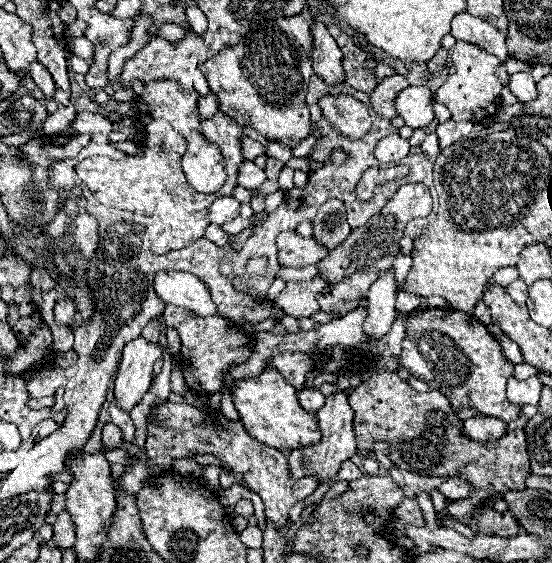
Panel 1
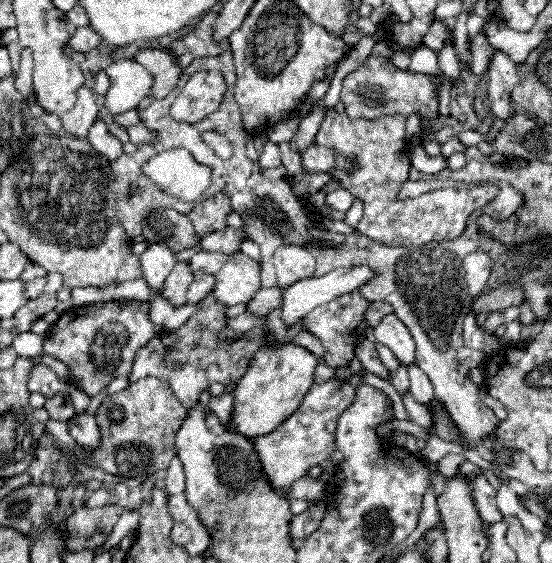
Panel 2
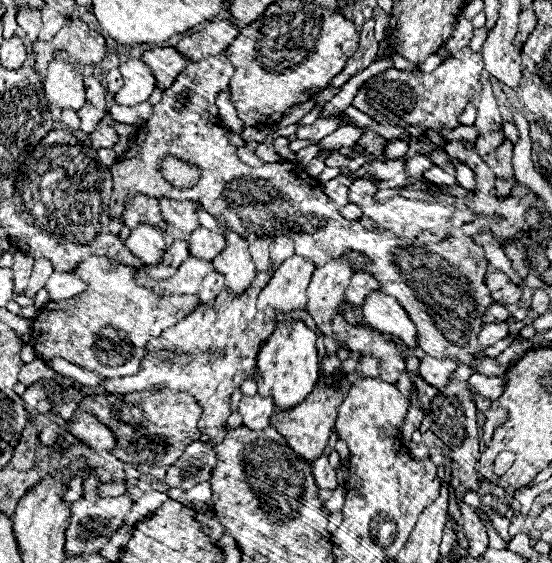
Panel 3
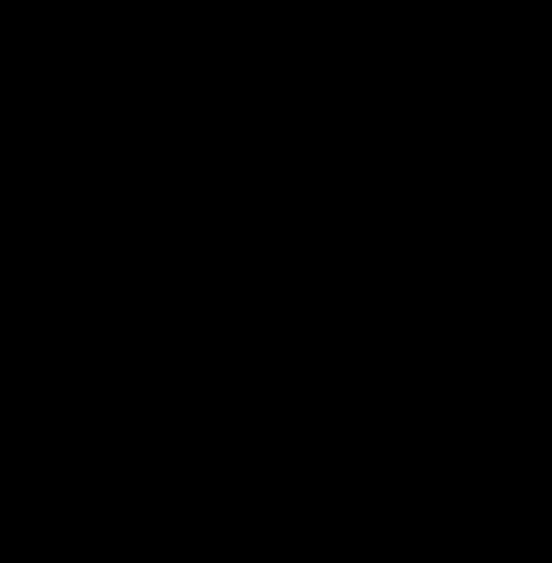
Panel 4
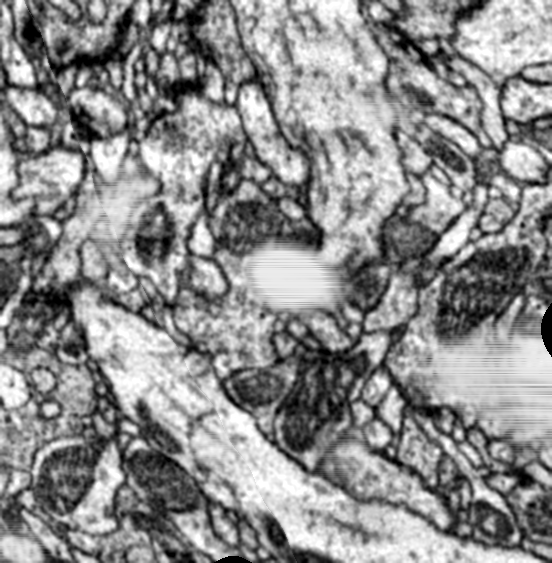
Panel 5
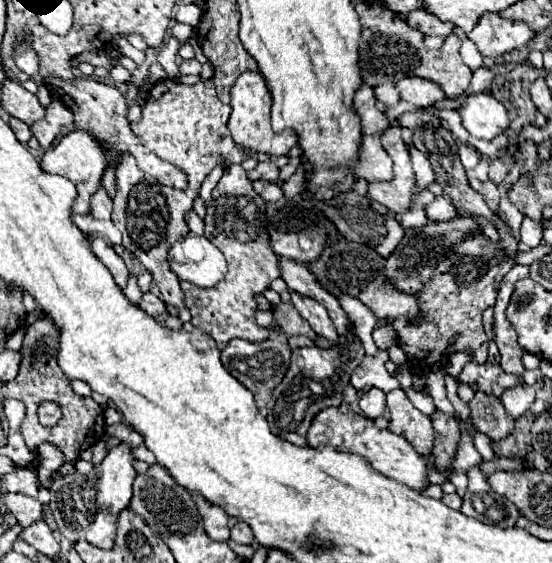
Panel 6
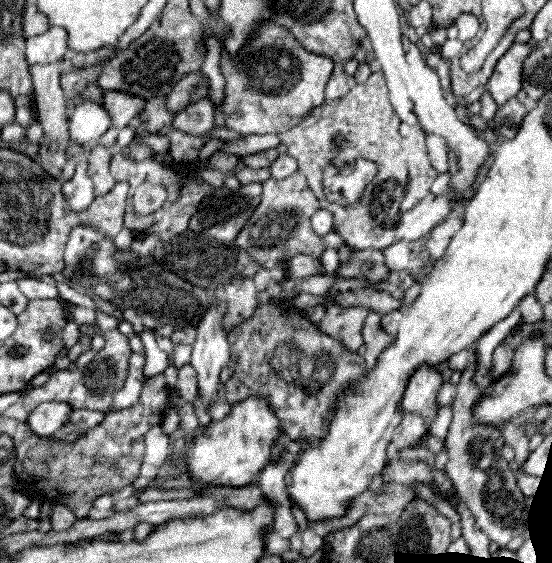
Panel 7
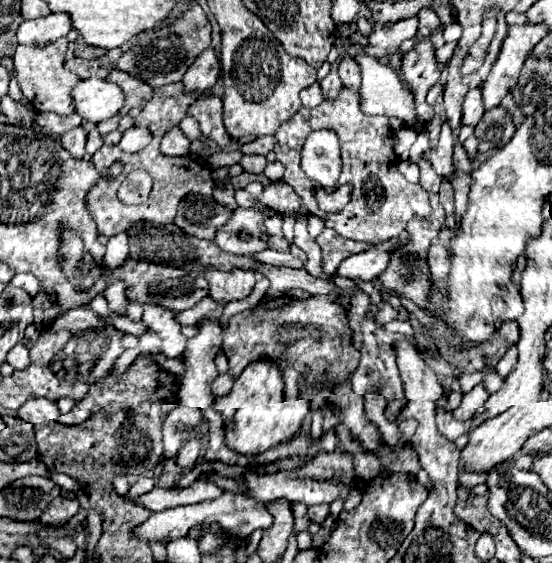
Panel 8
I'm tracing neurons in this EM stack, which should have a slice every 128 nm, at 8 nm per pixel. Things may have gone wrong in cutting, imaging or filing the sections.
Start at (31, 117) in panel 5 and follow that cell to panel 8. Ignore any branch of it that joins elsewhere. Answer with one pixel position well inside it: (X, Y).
(503, 76)

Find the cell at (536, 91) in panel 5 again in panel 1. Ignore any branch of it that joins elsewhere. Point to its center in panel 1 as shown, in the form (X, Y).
(466, 27)

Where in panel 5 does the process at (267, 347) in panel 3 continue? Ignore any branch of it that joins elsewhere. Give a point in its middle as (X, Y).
(365, 475)

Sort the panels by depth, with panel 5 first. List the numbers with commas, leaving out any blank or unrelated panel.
5, 6, 7, 8, 1, 2, 3

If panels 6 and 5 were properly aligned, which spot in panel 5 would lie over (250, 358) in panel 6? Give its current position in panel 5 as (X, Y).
(247, 378)

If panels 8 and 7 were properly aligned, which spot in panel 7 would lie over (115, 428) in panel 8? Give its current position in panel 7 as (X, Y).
(99, 442)

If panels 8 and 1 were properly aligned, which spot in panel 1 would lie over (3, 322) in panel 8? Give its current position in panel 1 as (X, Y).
(520, 328)

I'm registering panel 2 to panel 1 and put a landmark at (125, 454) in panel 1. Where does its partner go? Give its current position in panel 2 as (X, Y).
(421, 436)

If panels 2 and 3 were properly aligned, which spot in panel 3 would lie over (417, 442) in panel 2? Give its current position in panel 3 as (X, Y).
(420, 443)

